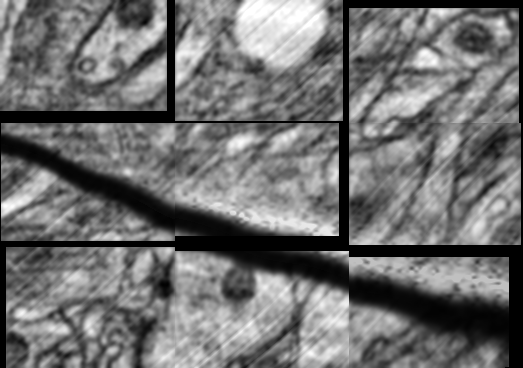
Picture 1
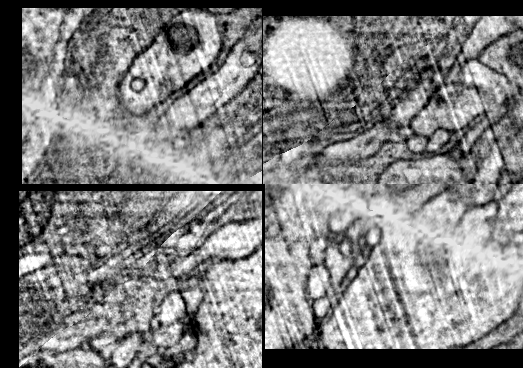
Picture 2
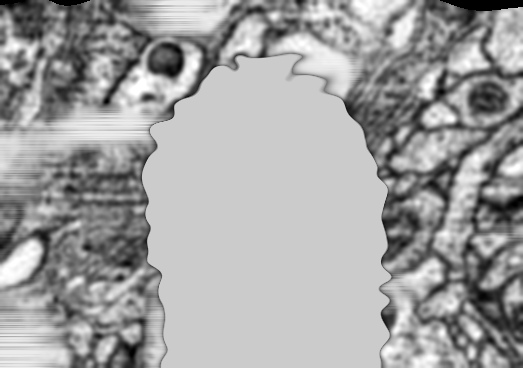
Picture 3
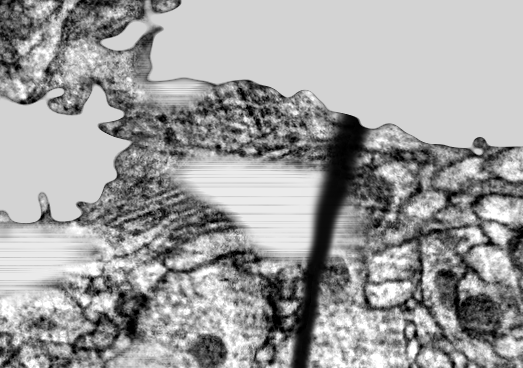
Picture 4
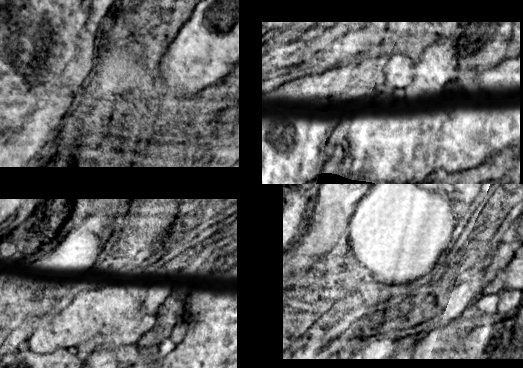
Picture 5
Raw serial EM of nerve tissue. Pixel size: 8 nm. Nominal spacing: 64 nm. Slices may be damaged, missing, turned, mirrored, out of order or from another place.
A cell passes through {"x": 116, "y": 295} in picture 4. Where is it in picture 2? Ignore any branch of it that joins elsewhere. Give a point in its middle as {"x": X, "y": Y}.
{"x": 173, "y": 310}

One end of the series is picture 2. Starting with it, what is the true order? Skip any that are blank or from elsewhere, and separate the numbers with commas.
2, 1, 3, 5, 4

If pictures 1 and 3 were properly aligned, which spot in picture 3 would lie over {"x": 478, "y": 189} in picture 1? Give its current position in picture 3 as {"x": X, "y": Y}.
{"x": 492, "y": 247}

